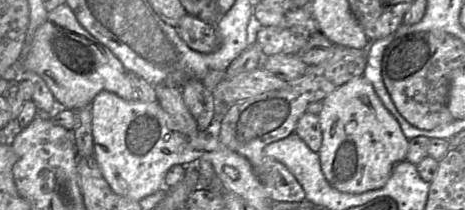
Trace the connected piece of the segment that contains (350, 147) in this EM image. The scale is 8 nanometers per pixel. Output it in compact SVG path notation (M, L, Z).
M363 75L356 76L341 85L322 100L318 114L322 131L319 150L322 172L329 184L347 193L363 193L383 187L394 167L404 160L408 151L408 139L403 134L396 118L386 109L373 85Z

